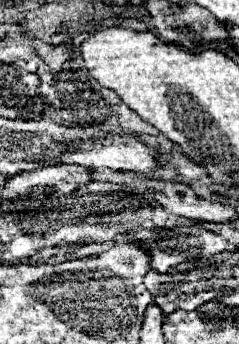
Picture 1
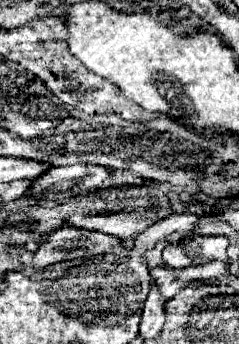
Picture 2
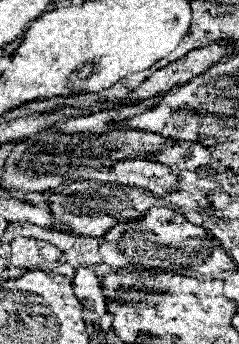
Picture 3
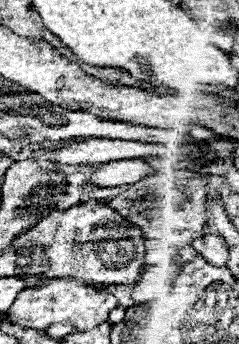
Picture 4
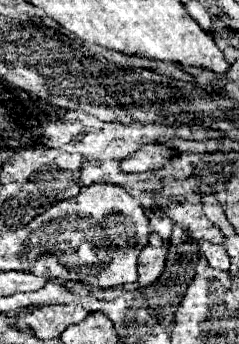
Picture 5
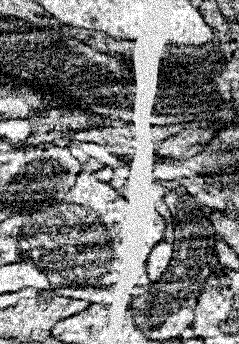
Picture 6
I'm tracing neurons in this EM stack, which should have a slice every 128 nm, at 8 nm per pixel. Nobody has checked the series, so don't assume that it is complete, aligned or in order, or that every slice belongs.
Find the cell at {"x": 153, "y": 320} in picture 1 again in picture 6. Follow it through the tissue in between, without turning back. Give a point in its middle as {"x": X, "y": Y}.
{"x": 158, "y": 261}

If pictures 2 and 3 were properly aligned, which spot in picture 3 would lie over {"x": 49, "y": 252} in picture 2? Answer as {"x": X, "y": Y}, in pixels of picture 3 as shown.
{"x": 189, "y": 252}

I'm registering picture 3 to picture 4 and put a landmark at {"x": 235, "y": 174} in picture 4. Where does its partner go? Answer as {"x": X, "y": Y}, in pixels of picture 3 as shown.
{"x": 3, "y": 179}

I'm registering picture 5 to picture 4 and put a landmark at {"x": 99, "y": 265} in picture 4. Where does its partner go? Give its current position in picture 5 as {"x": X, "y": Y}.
{"x": 99, "y": 260}

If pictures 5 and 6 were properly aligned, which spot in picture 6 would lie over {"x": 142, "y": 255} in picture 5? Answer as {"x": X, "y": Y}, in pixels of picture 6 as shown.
{"x": 152, "y": 257}

